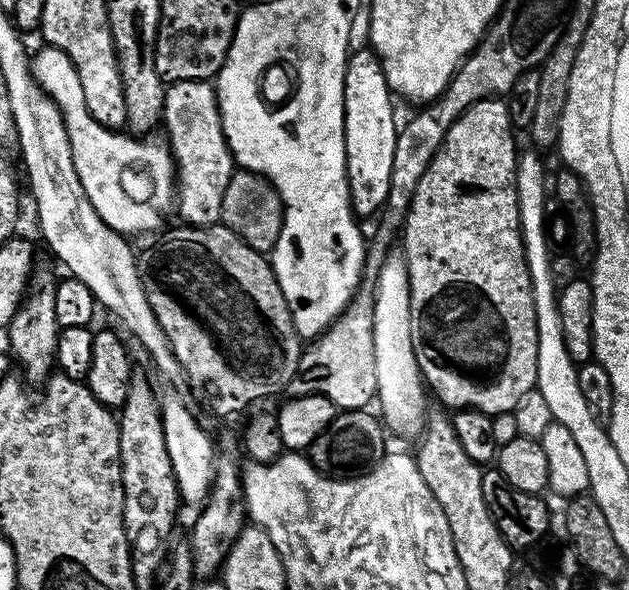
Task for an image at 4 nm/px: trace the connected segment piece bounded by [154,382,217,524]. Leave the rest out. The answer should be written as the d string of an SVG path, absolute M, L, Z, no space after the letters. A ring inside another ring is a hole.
M162 382L155 387L155 393L157 400L160 404L160 415L163 418L163 434L166 439L167 454L170 455L171 465L174 466L174 474L176 485L179 488L179 494L181 499L181 515L188 520L188 523L195 523L197 517L199 517L201 511L204 509L204 505L210 494L210 489L215 480L216 472L216 446L212 444L209 436L198 426L197 420L186 406L183 398L178 394L178 390L170 382Z

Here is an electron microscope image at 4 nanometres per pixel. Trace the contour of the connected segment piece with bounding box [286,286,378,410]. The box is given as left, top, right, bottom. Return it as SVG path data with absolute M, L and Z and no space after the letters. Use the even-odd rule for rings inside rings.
M361 287L353 296L344 311L311 341L312 344L303 349L298 362L296 377L288 385L286 392L289 397L293 396L325 396L336 405L337 409L347 410L350 408L367 409L368 403L376 400L376 387L378 386L378 374L374 374L374 338L372 327L374 326L374 298L375 291L371 287Z

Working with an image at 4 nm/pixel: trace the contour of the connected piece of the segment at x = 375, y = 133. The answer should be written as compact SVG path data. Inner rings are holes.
M364 46L348 57L344 75L344 145L348 171L348 198L357 217L372 216L388 202L390 174L394 166L394 146L398 119L392 113L394 93L371 47Z

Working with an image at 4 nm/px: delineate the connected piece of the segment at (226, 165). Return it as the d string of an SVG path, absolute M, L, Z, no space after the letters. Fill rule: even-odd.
M179 80L164 89L163 127L168 127L168 140L173 161L176 165L176 196L180 216L185 225L207 226L220 219L222 194L226 194L226 182L230 182L234 171L232 152L224 140L224 127L220 117L220 104L216 101L216 89L206 80Z

